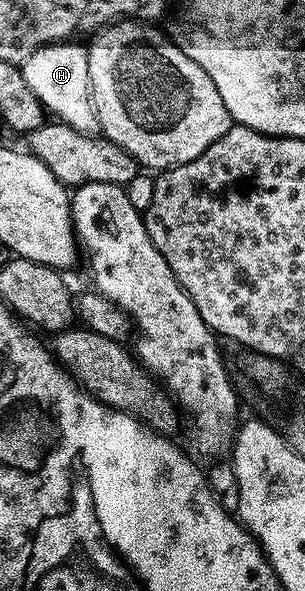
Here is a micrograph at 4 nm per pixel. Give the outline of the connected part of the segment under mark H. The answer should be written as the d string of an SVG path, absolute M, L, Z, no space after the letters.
M77 41L48 43L35 49L31 57L19 64L27 89L54 120L66 123L77 131L92 132L97 127L97 115L93 112L93 101L89 98L88 50Z

